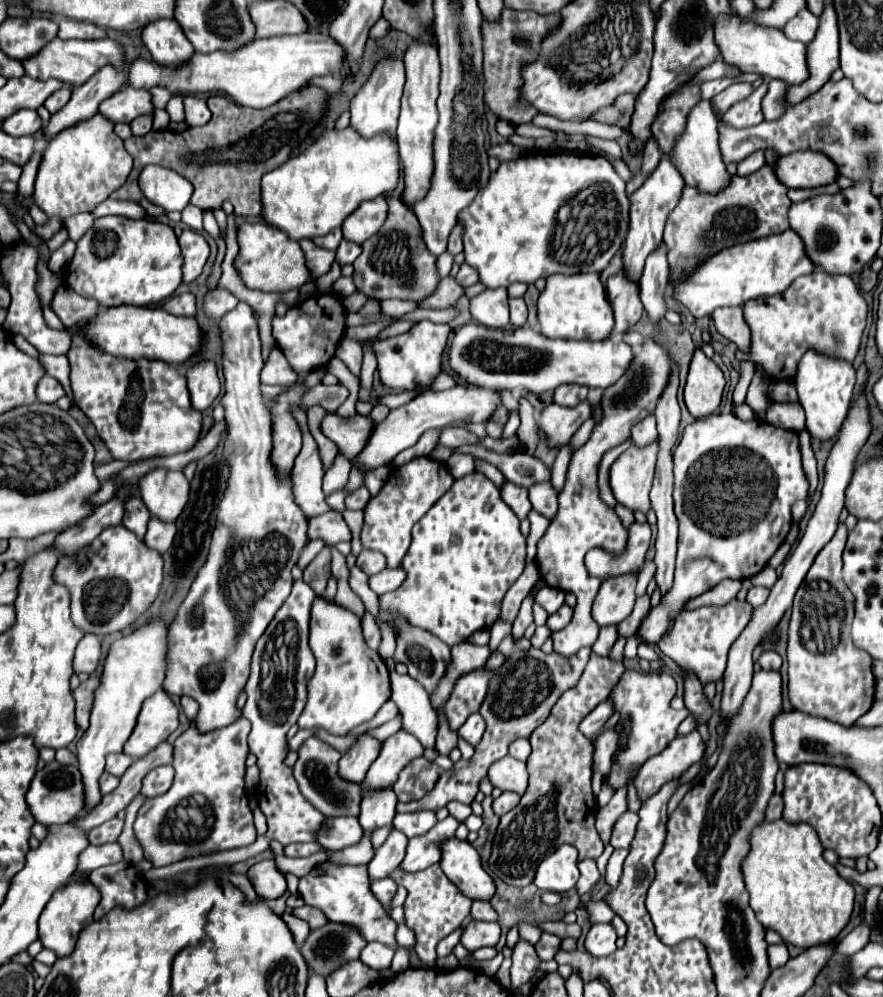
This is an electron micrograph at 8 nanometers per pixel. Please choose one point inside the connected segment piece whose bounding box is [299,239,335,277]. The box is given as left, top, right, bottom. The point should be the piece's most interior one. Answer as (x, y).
(319, 260)

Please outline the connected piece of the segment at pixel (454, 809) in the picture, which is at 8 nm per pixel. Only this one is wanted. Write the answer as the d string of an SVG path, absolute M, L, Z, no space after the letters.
M457 801L449 803L447 809L449 809L449 815L451 815L451 817L457 817L459 823L463 823L465 817L471 815L471 807L469 807L469 805L463 805L463 803L457 803Z

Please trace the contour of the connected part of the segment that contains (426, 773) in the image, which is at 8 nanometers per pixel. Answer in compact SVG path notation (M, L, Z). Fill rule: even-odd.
M417 757L409 765L405 765L405 769L399 773L393 785L393 791L399 801L421 799L433 789L439 775L441 775L441 769L435 765L435 761Z

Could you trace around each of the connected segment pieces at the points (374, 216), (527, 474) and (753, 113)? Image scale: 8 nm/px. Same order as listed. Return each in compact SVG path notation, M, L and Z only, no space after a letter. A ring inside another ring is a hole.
M377 197L371 201L363 201L345 221L343 221L343 237L355 243L363 243L373 237L387 217L387 199Z
M464 445L454 452L469 453L475 458L493 463L511 483L517 483L521 487L531 487L539 481L551 479L551 467L547 467L543 461L523 455L523 453L511 453L511 455L499 455L485 447Z
M763 83L761 87L757 87L749 97L745 97L743 101L735 103L727 113L721 115L721 121L729 127L735 129L745 129L745 127L753 127L759 125L763 121L763 111L761 111L761 99L767 93L767 83Z

